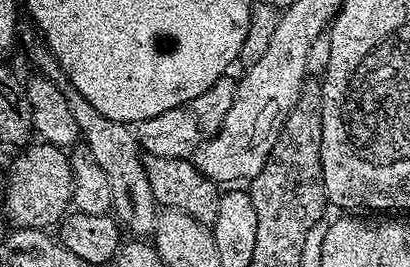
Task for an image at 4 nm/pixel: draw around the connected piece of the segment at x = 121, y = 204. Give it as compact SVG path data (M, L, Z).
M34 27L25 28L18 33L18 43L21 48L23 44L23 52L31 59L31 64L35 67L34 71L53 81L61 90L61 94L65 94L65 102L69 102L69 110L73 113L73 122L77 122L82 143L109 180L109 188L112 191L110 211L126 231L127 228L131 231L132 237L150 237L155 231L157 205L153 186L149 186L149 178L145 174L145 156L138 140L135 139L134 131L128 125L117 122L113 118L105 118L101 110L89 106L89 102L85 102L85 98L71 85L69 78L61 70L61 66L55 60L55 55L48 48L42 35Z

